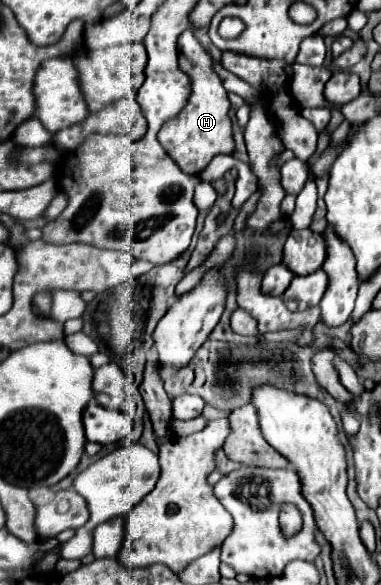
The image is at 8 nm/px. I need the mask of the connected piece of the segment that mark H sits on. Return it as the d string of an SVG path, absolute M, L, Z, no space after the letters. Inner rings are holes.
M186 29L178 37L178 51L180 51L180 69L190 77L192 93L188 97L186 107L180 111L180 115L168 119L160 133L158 141L166 149L166 153L184 169L184 173L198 175L214 155L220 153L232 153L234 141L232 141L232 121L228 117L228 93L220 85L220 77L212 71L212 57L208 51L198 43L192 29Z

